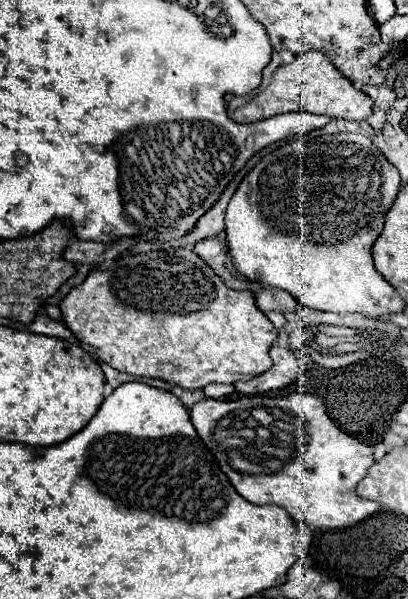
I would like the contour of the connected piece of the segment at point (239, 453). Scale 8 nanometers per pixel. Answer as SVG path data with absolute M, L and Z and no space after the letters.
M291 393L291 395L285 395L285 397L263 397L263 395L253 395L253 397L239 397L239 399L201 399L199 403L193 405L191 409L191 423L195 425L201 441L205 443L205 447L215 455L221 471L229 477L231 485L235 487L235 491L247 499L249 503L253 505L279 505L283 507L285 511L289 511L296 522L303 521L309 529L324 529L335 530L345 529L345 527L351 527L355 523L359 523L361 519L373 515L379 505L377 503L371 503L371 501L365 501L365 499L359 499L357 493L355 493L355 487L357 483L367 475L367 469L373 465L373 449L369 445L365 445L363 441L343 433L327 415L327 409L325 409L325 403L321 397L313 395L313 393Z

